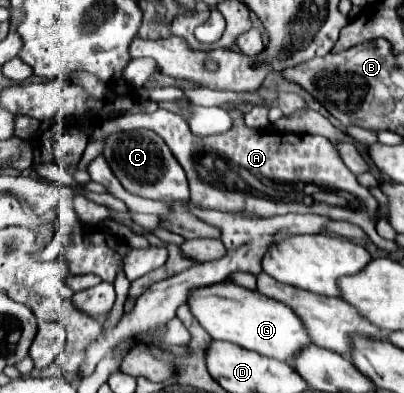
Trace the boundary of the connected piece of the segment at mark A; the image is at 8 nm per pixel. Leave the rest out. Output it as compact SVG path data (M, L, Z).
M159 108L153 114L141 114L141 116L123 116L123 118L115 118L109 122L103 122L95 128L93 138L95 142L87 146L79 168L77 170L85 170L87 164L101 154L101 146L103 140L117 130L133 130L133 128L149 128L153 132L157 132L167 146L171 148L173 156L177 158L177 162L183 166L187 180L189 180L189 202L197 208L207 208L207 210L221 210L221 212L229 212L229 214L253 214L259 218L271 218L271 216L279 216L279 214L287 214L287 212L299 212L299 214L321 214L321 216L329 216L333 220L347 220L353 222L357 226L361 226L365 230L365 234L373 234L375 230L375 222L373 216L377 212L377 200L371 196L371 192L361 186L355 178L353 172L347 170L347 166L343 164L341 156L337 154L335 146L325 138L325 136L313 136L313 134L269 134L269 130L255 130L255 128L247 128L243 122L243 112L237 110L229 110L229 114L233 114L233 130L227 130L225 134L213 134L209 138L197 138L191 130L189 124L173 114L167 112L163 108Z

